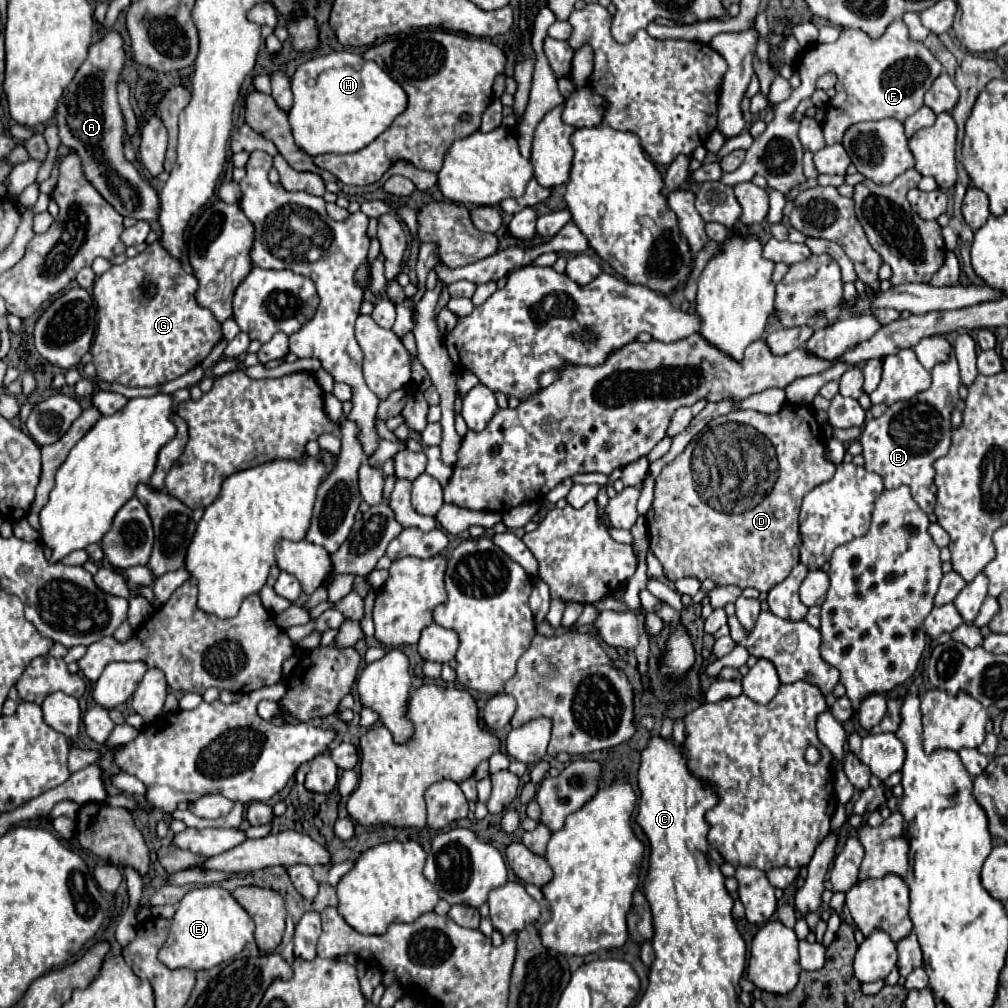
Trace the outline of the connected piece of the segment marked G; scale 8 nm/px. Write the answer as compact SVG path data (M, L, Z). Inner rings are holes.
M159 243L99 275L93 285L99 323L91 345L97 381L153 387L197 367L221 339L221 323L197 303L197 289L197 277L187 275Z

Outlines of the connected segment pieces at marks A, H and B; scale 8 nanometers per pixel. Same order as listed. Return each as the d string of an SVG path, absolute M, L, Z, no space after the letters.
M105 33L97 43L93 43L85 63L79 67L57 105L55 121L59 127L61 145L79 155L83 175L101 193L101 197L123 217L153 221L159 215L159 197L155 189L139 175L137 167L123 157L125 129L117 101L117 81L123 61L125 51L119 33Z
M333 51L329 55L311 57L309 61L301 63L291 79L293 89L293 107L289 109L289 125L293 131L293 139L297 147L315 157L323 153L355 153L375 141L391 123L393 119L407 109L407 95L405 91L375 63L365 61L361 55L349 51Z
M951 349L947 361L933 367L933 385L927 391L907 401L897 401L895 405L889 405L881 417L867 421L859 435L865 469L881 475L885 489L909 485L913 499L925 513L933 513L935 509L935 495L929 491L935 477L933 461L947 455L949 451L951 411L955 407L955 401L959 399L959 385L959 367Z

